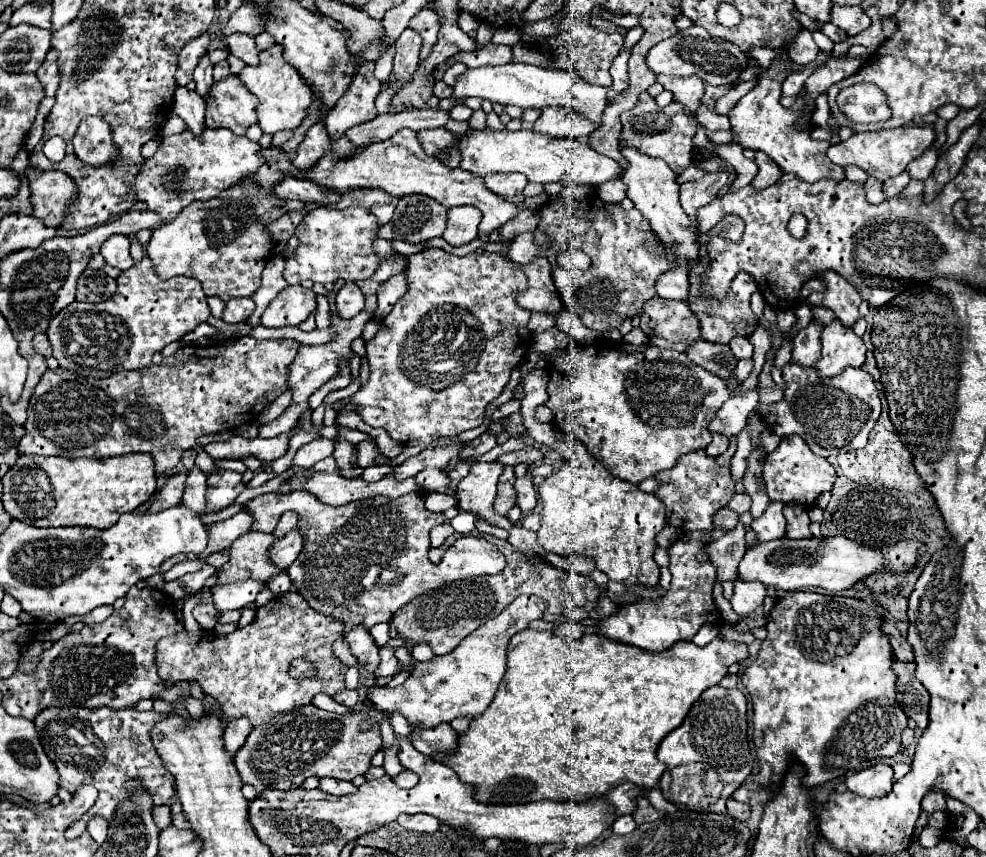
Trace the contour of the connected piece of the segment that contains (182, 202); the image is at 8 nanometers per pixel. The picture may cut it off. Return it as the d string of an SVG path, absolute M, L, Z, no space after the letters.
M204 129L202 135L184 131L164 137L152 159L146 159L136 175L136 195L146 209L160 213L170 223L192 201L208 201L220 191L236 185L244 177L256 173L266 161L260 157L260 145L248 137L238 137L228 129Z

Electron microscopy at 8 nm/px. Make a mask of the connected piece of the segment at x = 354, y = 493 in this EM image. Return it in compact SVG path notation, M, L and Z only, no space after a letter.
M326 457L326 459L318 461L312 469L314 469L314 471L312 471L310 477L302 477L302 475L296 475L296 473L294 473L292 477L288 477L286 481L290 481L290 489L292 489L292 491L304 489L304 491L312 493L314 497L318 497L320 501L324 501L324 503L328 503L328 505L334 505L334 507L346 505L346 503L352 503L352 501L360 501L360 499L370 499L370 497L376 497L376 495L384 495L384 497L396 499L396 497L402 497L402 495L406 495L406 493L412 493L412 491L424 491L424 489L420 489L420 487L416 485L416 481L414 481L412 477L400 483L400 481L394 479L392 473L388 473L386 477L382 477L382 479L376 481L376 483L366 483L362 477L358 477L358 479L346 479L346 477L342 477L342 475L338 473L338 467L336 467L334 457Z

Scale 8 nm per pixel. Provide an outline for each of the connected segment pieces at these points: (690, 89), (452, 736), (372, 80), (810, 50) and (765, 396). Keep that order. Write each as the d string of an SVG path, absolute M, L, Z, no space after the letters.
M658 75L656 81L674 93L674 101L682 103L686 111L696 117L696 109L702 105L702 95L704 95L704 83L700 77L668 77L668 75Z
M436 725L432 729L424 727L412 727L410 741L412 745L424 753L426 757L432 757L434 753L446 753L456 747L456 731L450 725Z
M364 61L350 83L350 89L324 119L324 127L330 139L340 139L346 129L376 117L374 101L378 97L378 89L380 81L374 77L374 63Z
M802 29L794 43L788 49L788 54L793 62L805 65L816 59L820 49L813 41L812 33L808 29Z
M780 385L774 387L766 387L760 391L760 405L768 405L768 403L776 403L784 399L784 391Z

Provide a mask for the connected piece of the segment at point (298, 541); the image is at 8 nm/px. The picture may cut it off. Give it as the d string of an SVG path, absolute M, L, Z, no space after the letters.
M296 527L288 533L288 537L276 539L274 545L272 545L272 561L274 561L274 565L278 565L282 569L288 567L298 557L302 545L304 545L304 539L302 539L302 535L300 535L300 531Z

